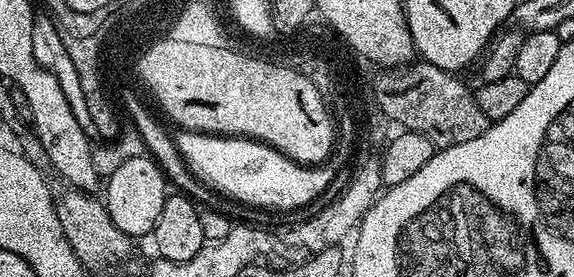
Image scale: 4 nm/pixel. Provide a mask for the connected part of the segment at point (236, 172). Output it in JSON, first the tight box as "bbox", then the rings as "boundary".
{"bbox":[165,128,338,210],"boundary":[[[232,128],[231,130],[218,130],[215,133],[196,132],[194,136],[196,140],[191,140],[191,135],[188,134],[176,135],[175,132],[168,129],[165,129],[165,132],[167,137],[175,139],[175,149],[181,159],[181,163],[189,169],[190,174],[192,174],[202,186],[208,188],[212,193],[249,205],[256,210],[259,210],[259,208],[293,208],[293,210],[299,210],[303,208],[304,205],[309,204],[314,198],[318,198],[322,194],[322,190],[326,190],[328,183],[336,177],[338,171],[338,165],[334,162],[334,152],[324,152],[324,156],[316,156],[316,160],[304,160],[300,156],[292,156],[292,152],[288,152],[288,148],[283,148],[281,144],[276,144],[276,140],[268,140],[268,136],[256,136],[256,132],[236,132],[236,128]]]}

